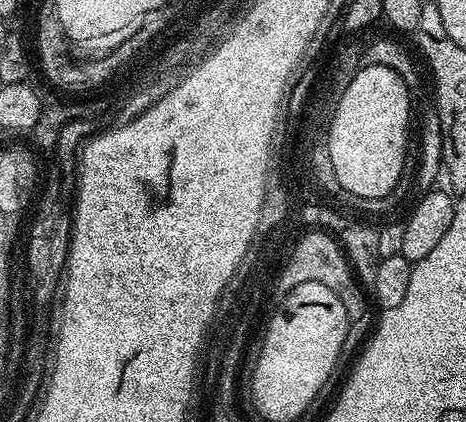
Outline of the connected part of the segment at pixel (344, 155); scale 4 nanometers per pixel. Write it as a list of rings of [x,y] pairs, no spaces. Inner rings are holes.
[[[381,66],[363,67],[343,92],[329,123],[331,166],[347,195],[385,198],[405,170],[405,137],[411,132],[408,88],[396,72]]]

